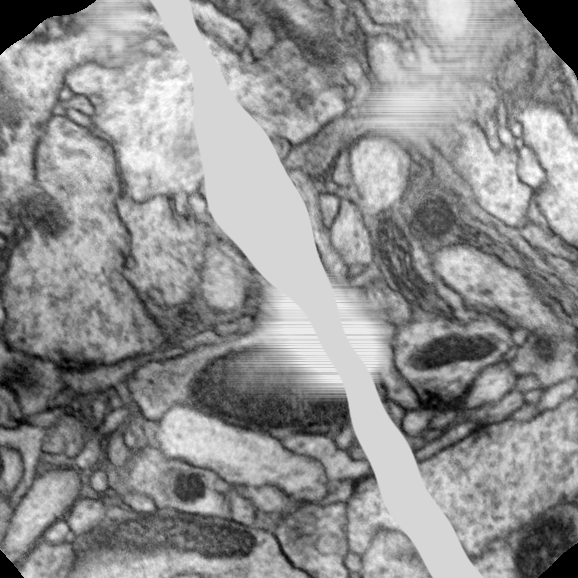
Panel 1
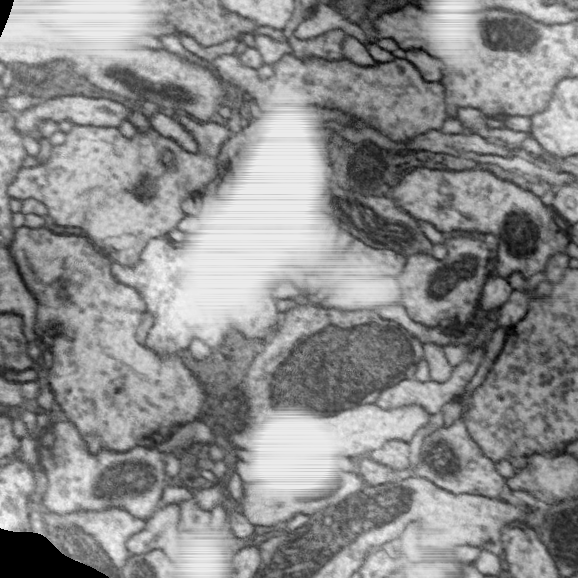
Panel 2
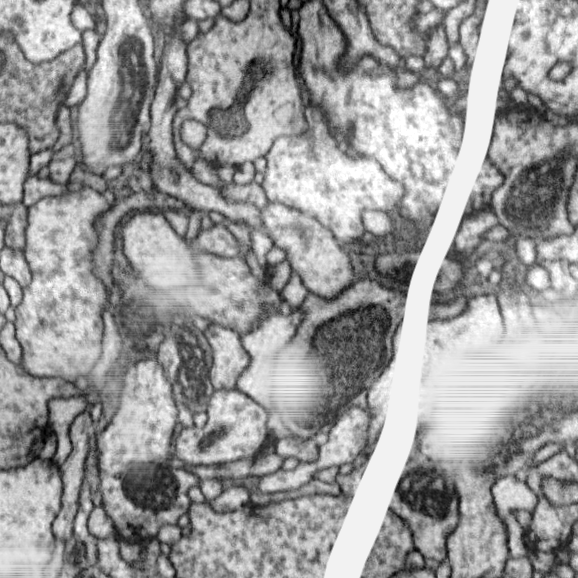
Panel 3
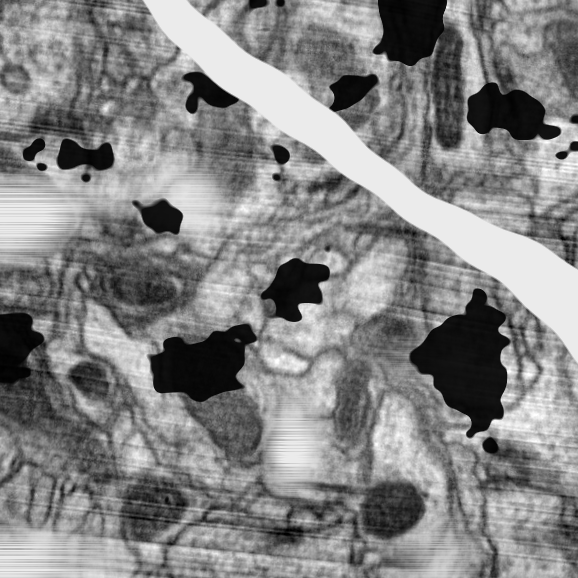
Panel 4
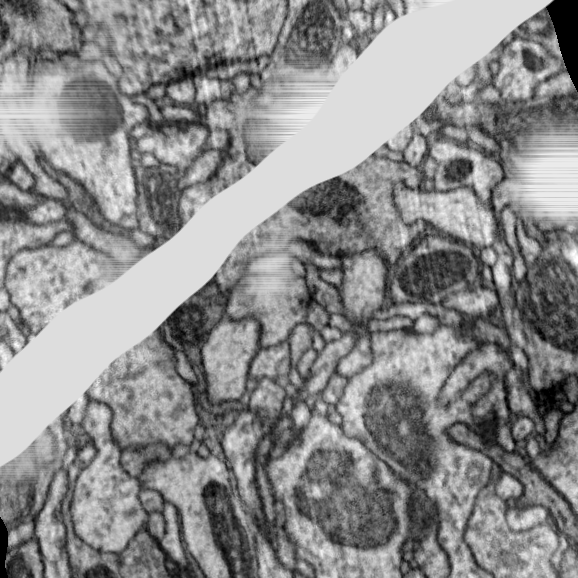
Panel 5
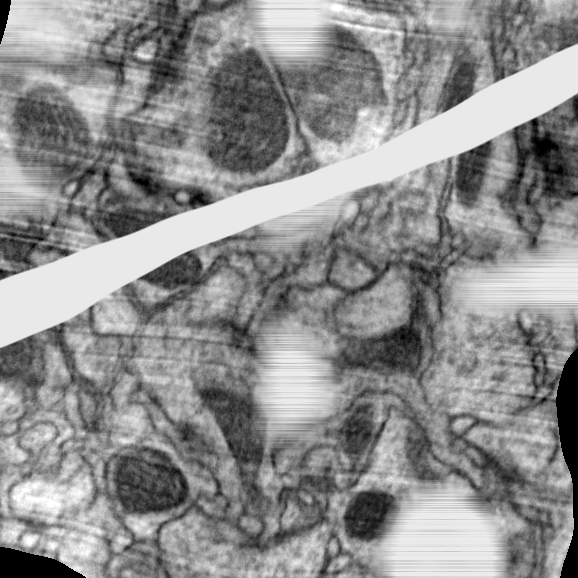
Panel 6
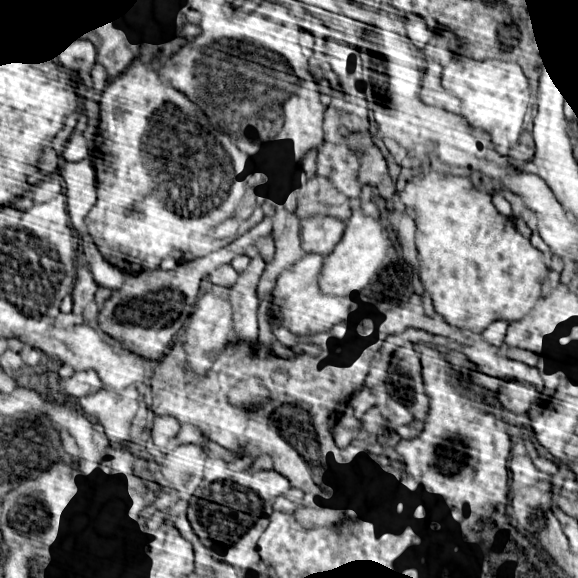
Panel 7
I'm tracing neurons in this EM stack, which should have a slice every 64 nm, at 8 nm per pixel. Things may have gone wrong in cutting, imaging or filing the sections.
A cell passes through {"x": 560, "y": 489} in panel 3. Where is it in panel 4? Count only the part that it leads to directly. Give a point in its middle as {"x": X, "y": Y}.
{"x": 42, "y": 494}

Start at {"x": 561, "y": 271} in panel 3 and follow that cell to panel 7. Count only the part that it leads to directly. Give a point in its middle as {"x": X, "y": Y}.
{"x": 13, "y": 362}

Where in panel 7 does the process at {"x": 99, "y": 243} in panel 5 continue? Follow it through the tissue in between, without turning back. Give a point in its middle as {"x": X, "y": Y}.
{"x": 320, "y": 384}

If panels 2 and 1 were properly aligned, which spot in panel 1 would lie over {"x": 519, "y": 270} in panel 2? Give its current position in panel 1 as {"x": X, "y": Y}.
{"x": 525, "y": 377}

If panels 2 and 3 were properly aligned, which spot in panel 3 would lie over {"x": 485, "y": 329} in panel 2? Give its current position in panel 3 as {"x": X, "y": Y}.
{"x": 251, "y": 483}

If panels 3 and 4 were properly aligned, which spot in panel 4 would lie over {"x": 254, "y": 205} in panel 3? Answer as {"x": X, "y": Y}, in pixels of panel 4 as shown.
{"x": 293, "y": 225}

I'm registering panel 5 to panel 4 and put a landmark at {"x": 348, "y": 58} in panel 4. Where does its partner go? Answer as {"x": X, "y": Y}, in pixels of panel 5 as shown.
{"x": 335, "y": 522}

